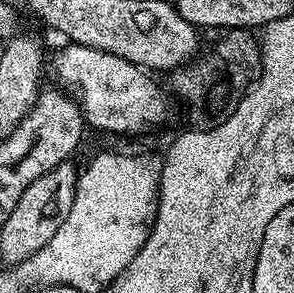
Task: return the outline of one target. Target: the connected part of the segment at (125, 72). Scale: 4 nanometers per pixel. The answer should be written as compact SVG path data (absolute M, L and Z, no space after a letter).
M65 44L53 58L53 70L62 82L60 85L80 108L86 127L93 129L94 126L109 134L141 134L144 130L153 130L163 125L169 118L170 95L157 87L153 79L156 77L152 73L123 60L123 56L86 46Z

